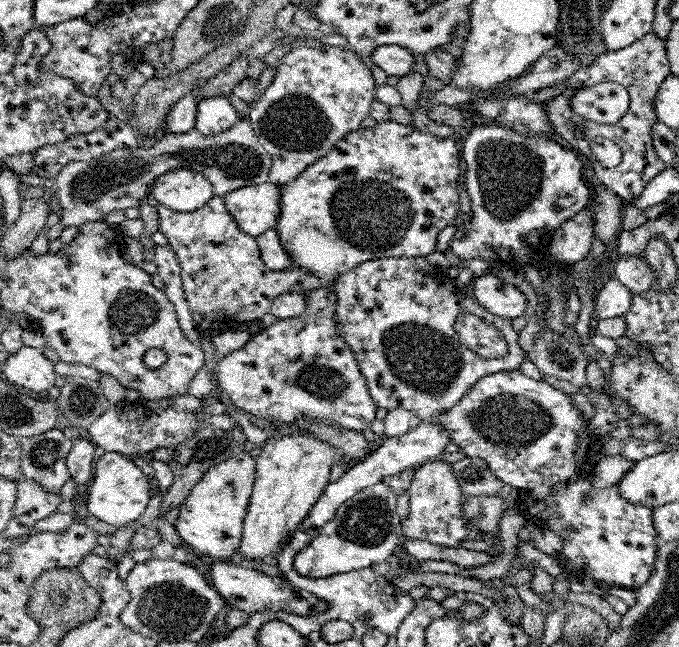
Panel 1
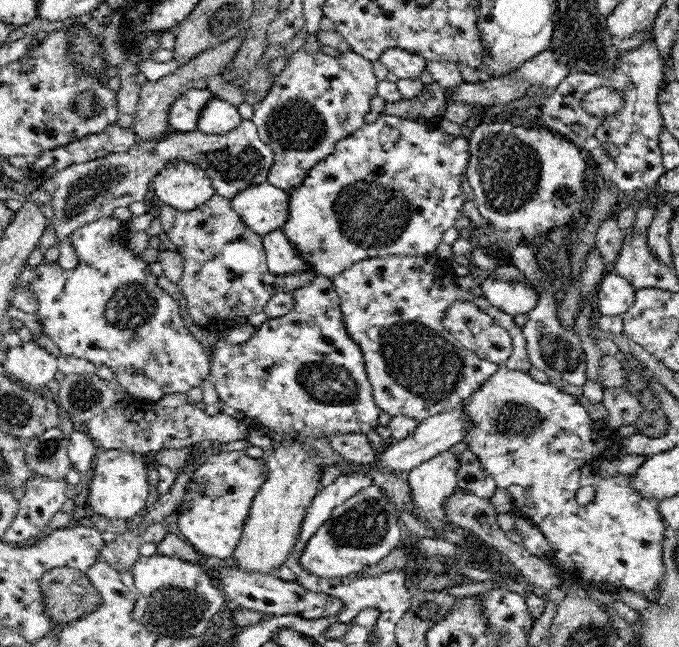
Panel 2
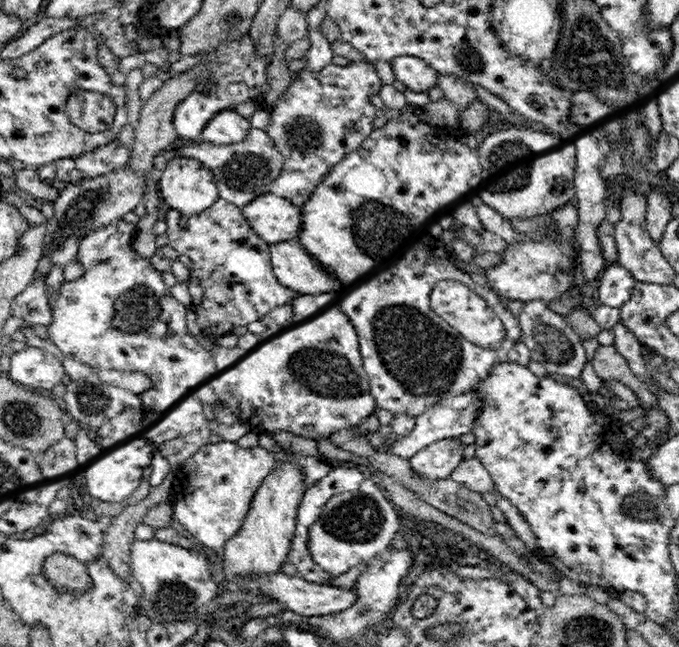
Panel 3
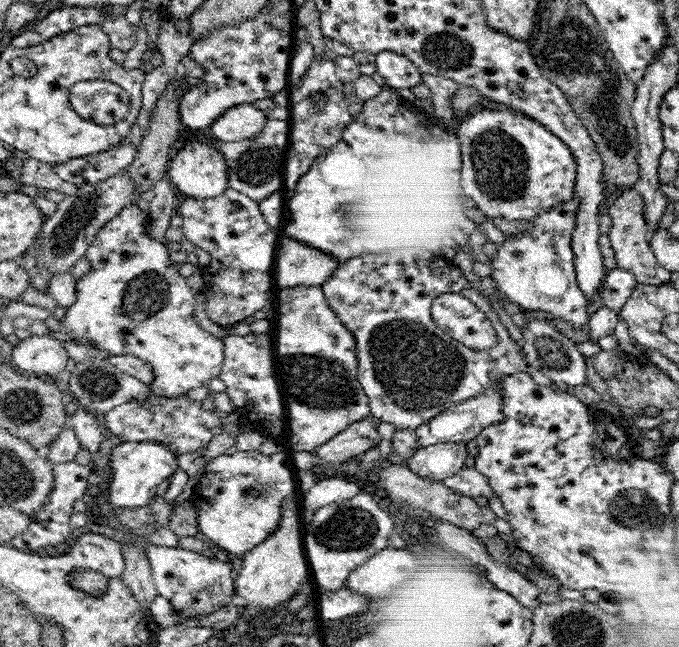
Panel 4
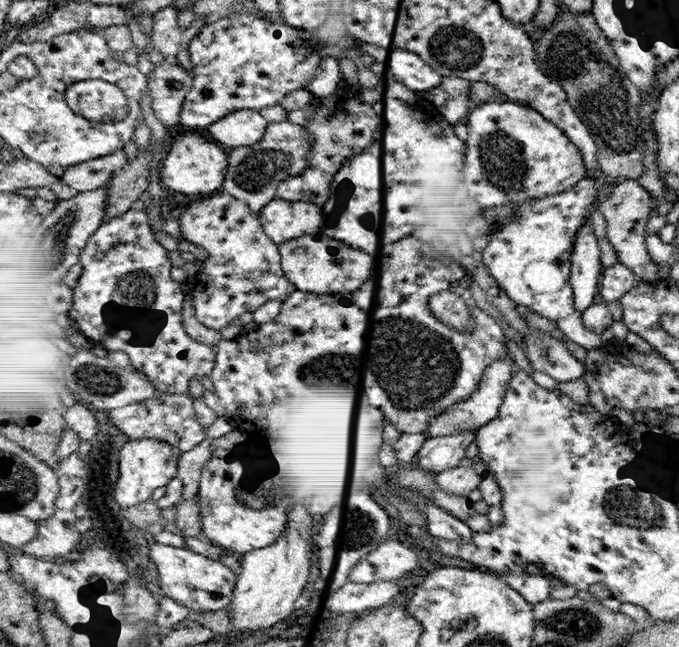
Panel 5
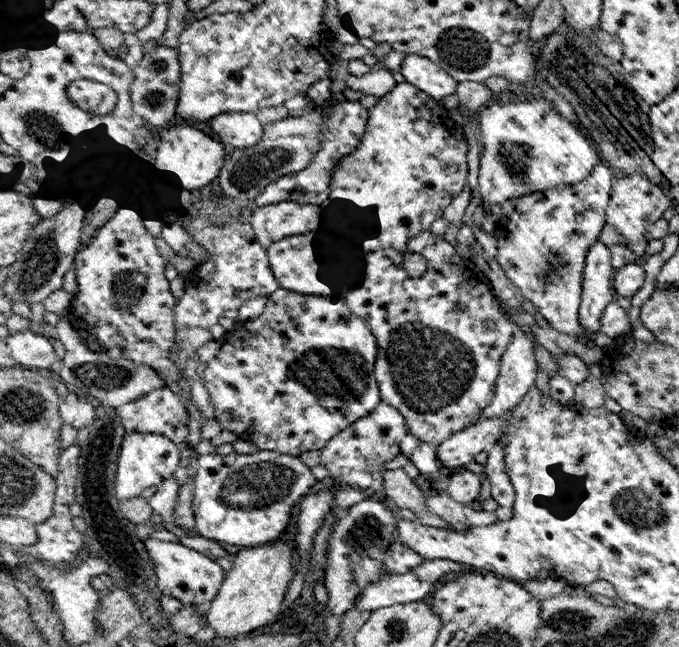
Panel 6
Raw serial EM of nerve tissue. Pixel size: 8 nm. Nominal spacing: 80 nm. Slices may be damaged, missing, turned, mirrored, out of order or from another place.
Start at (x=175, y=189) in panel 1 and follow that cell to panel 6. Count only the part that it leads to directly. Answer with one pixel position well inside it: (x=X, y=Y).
(x=189, y=159)

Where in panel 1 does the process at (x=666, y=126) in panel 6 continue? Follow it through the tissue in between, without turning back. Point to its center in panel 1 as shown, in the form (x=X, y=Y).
(x=673, y=102)

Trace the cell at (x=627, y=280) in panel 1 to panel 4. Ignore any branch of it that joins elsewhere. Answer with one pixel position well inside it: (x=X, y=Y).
(x=632, y=243)

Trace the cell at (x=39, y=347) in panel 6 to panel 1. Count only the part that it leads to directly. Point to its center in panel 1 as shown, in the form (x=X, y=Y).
(x=29, y=369)

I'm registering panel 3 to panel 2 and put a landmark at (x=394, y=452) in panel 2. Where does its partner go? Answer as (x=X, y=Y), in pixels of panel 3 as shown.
(x=390, y=444)

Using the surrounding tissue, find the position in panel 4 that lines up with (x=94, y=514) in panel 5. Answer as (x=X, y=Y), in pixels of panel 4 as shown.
(x=94, y=512)

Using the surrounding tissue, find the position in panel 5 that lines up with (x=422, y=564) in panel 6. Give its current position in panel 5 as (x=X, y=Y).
(x=413, y=562)

